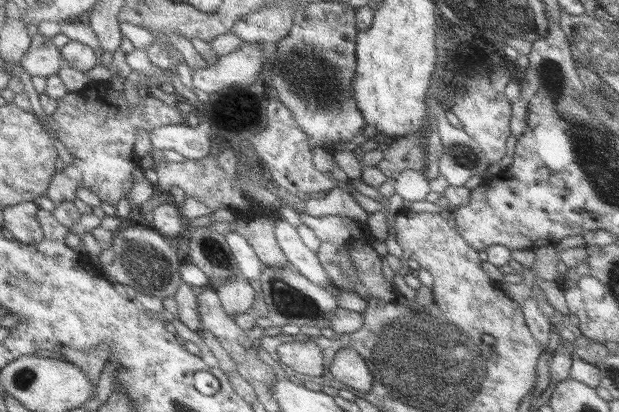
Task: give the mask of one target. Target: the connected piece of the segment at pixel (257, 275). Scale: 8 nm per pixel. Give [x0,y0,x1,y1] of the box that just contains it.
[226,231,265,280]

